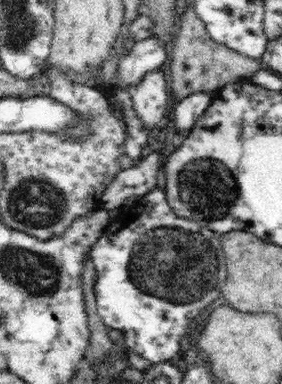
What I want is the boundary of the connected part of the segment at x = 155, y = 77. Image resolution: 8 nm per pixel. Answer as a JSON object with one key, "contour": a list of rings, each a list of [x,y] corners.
{"contour":[[[161,69],[148,72],[142,78],[142,82],[136,88],[130,89],[133,112],[136,112],[138,120],[146,126],[146,131],[152,131],[156,127],[166,126],[166,78]]]}

